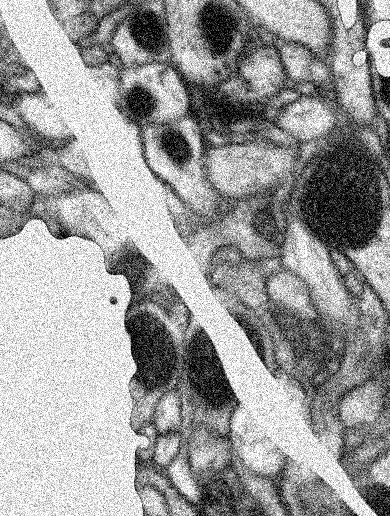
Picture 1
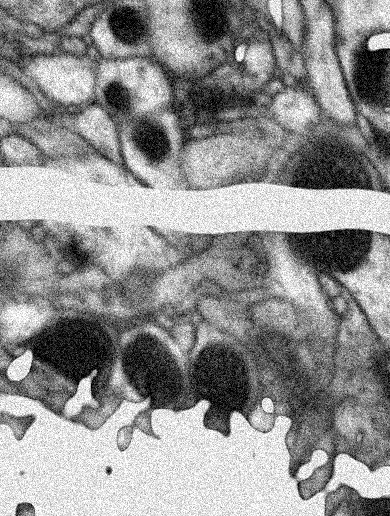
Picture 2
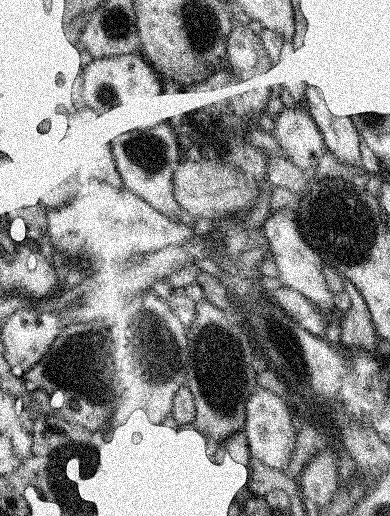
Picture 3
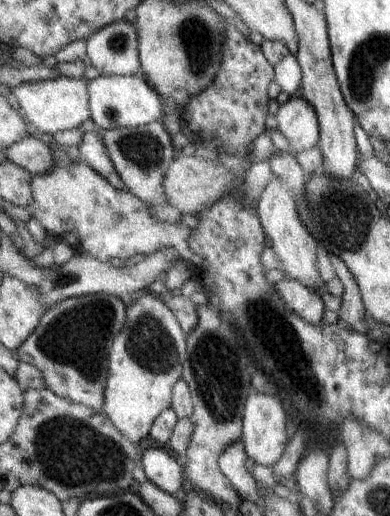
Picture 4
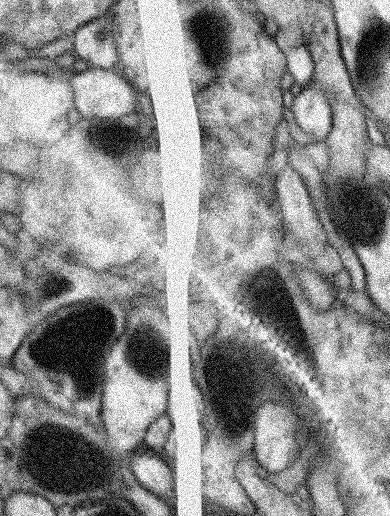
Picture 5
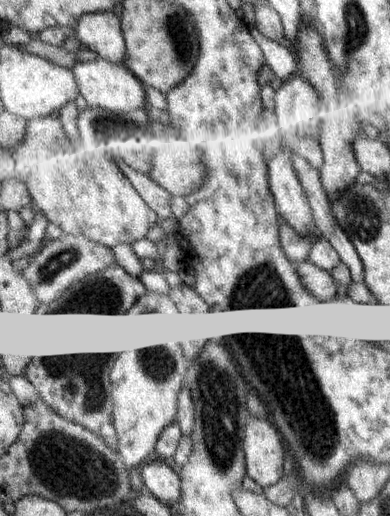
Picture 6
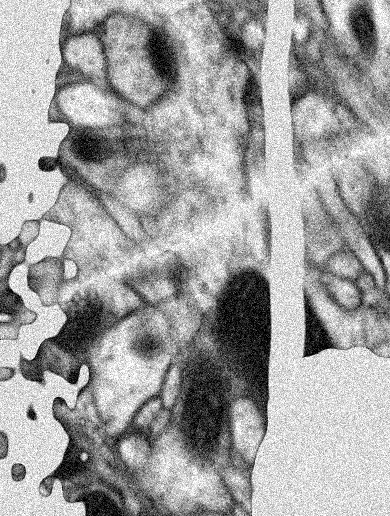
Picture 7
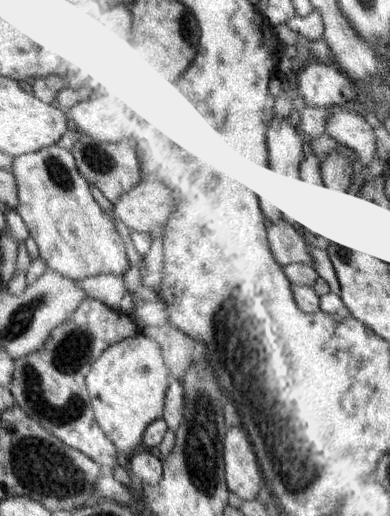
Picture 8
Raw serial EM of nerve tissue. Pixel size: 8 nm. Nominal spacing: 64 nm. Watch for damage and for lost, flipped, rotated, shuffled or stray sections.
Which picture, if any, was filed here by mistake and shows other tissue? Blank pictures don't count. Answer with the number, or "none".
none

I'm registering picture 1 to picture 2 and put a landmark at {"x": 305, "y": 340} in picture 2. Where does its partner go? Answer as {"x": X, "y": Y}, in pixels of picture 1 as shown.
{"x": 318, "y": 319}

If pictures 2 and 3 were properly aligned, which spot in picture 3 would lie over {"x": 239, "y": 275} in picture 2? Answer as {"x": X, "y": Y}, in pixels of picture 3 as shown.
{"x": 243, "y": 262}

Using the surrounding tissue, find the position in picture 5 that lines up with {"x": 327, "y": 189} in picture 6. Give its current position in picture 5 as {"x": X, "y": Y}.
{"x": 332, "y": 193}

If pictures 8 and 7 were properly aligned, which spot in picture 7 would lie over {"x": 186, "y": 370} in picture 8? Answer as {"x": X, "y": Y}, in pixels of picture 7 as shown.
{"x": 190, "y": 347}

